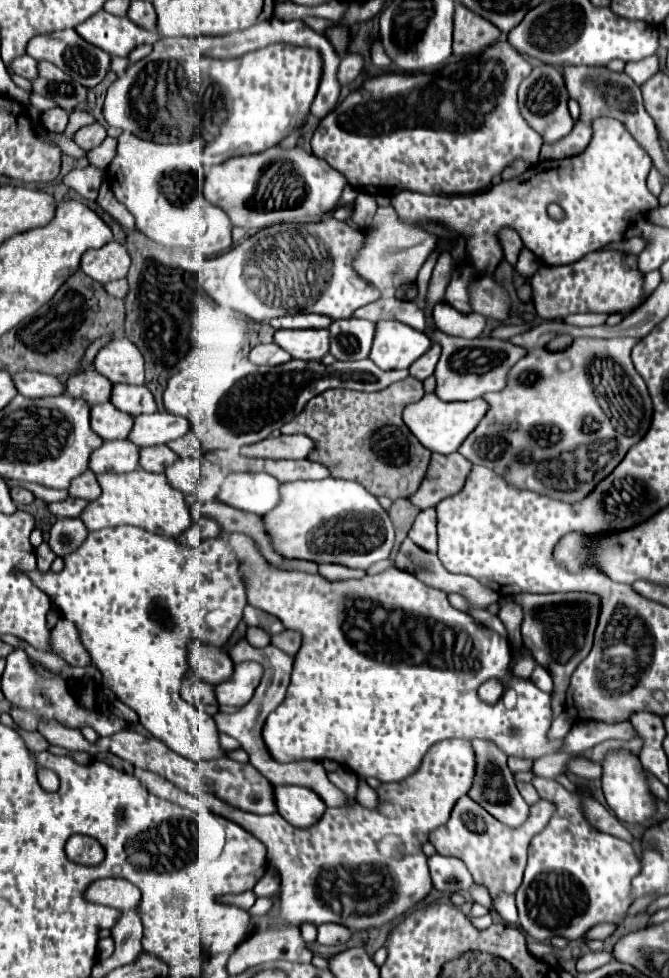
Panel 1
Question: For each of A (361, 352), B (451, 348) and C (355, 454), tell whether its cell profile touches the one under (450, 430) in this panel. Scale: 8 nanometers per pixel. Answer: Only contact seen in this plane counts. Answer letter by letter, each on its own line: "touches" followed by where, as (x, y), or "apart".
A: apart
B: touches (455, 401)
C: touches (409, 428)

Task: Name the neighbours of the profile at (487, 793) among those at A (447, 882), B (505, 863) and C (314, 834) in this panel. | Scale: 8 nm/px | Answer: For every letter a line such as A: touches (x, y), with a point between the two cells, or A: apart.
A: apart
B: touches (495, 817)
C: touches (476, 766)

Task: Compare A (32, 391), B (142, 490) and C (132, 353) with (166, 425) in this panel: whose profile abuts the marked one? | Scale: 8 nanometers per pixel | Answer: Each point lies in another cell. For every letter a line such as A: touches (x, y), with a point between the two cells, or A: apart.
A: apart
B: apart
C: apart

